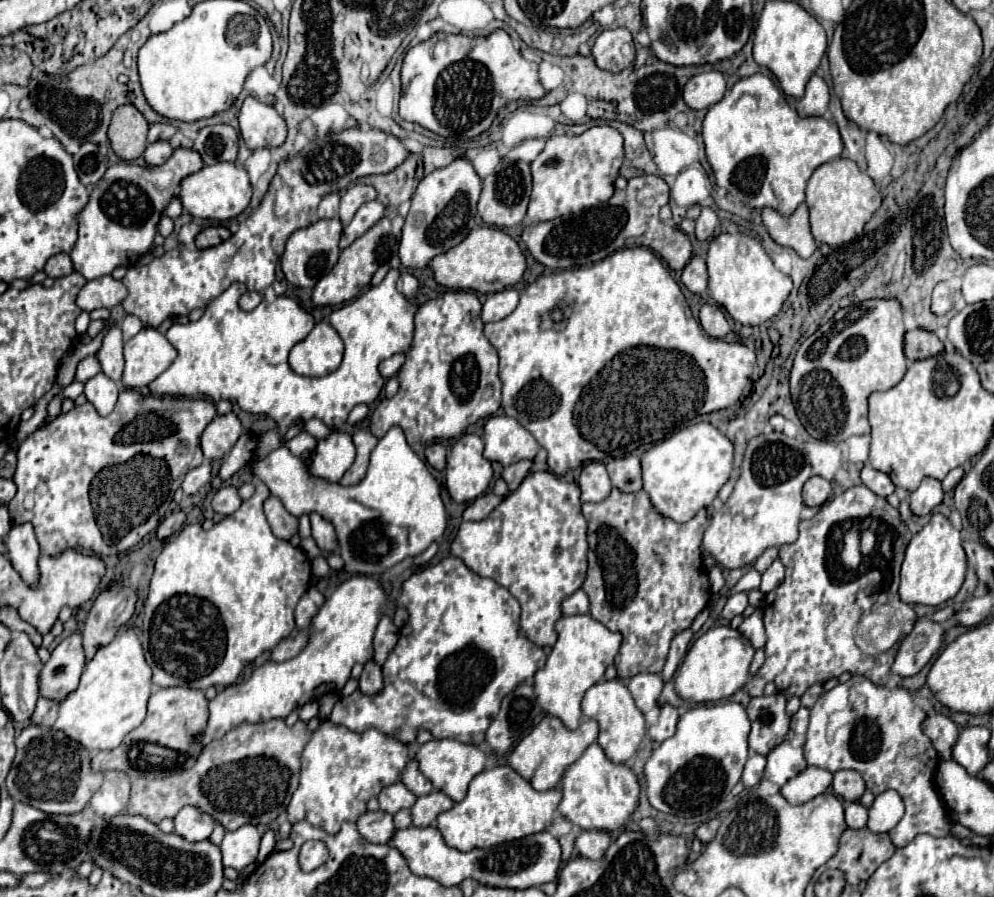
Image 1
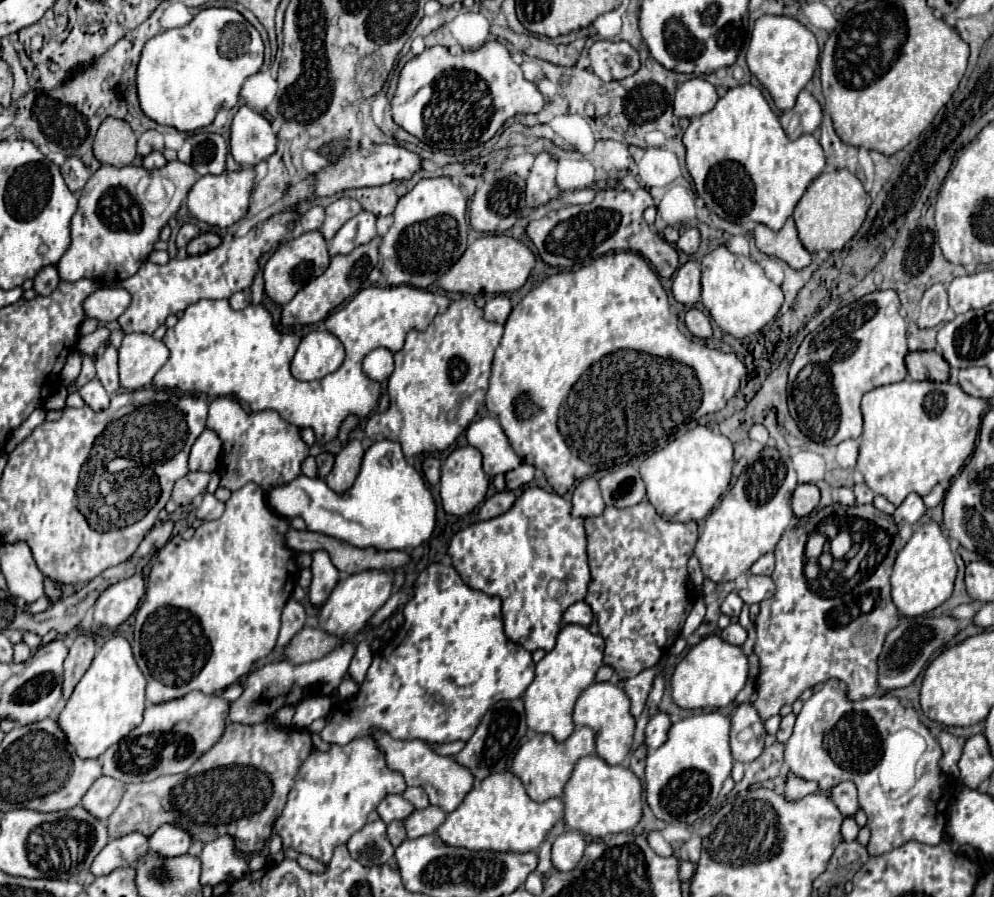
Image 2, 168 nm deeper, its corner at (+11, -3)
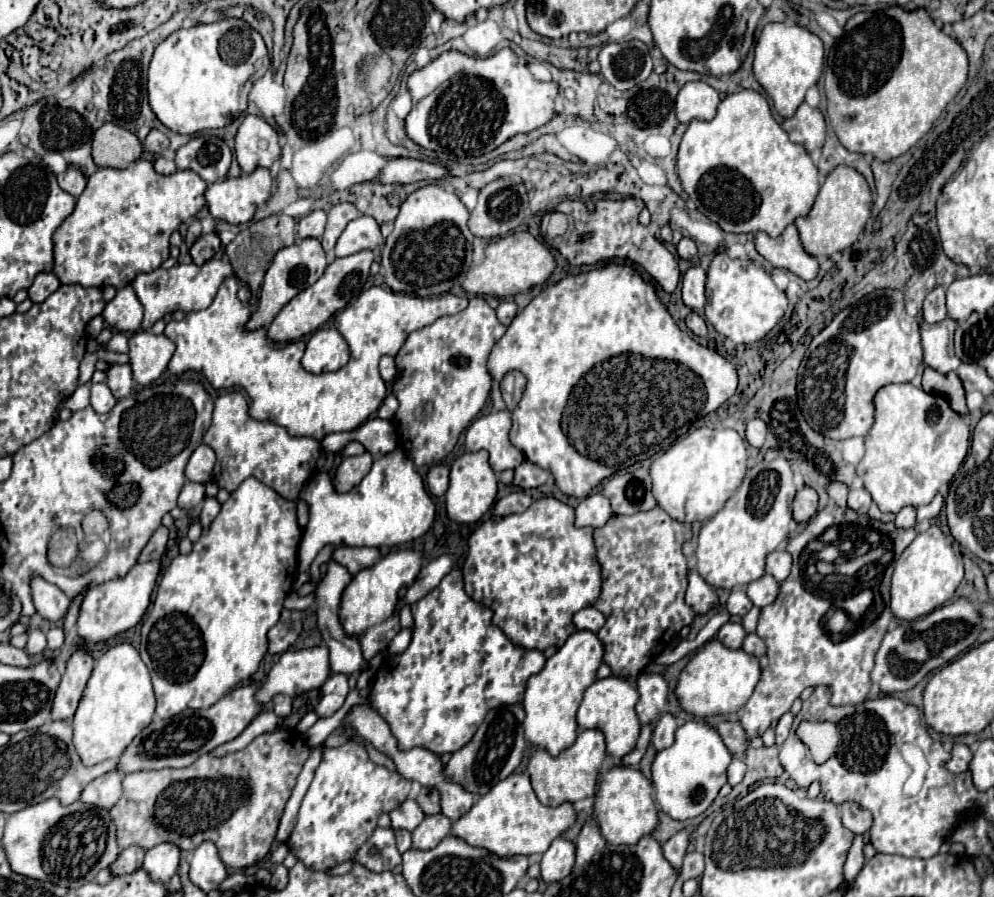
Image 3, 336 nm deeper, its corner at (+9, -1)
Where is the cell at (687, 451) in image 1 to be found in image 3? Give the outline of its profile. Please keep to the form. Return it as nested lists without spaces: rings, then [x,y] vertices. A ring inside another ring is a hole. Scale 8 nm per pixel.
[[[702,426],[652,462],[654,498],[658,506],[678,522],[704,522],[712,518],[740,486],[746,474],[746,460],[748,452],[736,430],[712,430]]]

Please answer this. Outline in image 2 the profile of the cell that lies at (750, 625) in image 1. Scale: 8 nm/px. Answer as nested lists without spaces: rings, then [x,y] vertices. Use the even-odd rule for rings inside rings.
[[[736,622],[736,624],[730,624],[728,628],[724,628],[720,632],[720,638],[726,640],[728,644],[734,644],[734,646],[742,646],[746,642],[746,630]]]

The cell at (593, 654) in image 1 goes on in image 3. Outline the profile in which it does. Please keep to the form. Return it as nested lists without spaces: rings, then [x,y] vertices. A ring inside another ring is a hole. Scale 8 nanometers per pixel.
[[[576,630],[564,642],[562,648],[556,650],[552,658],[546,660],[544,668],[530,676],[524,694],[524,736],[538,748],[548,750],[552,756],[560,754],[564,748],[572,746],[578,734],[576,710],[582,702],[584,690],[596,682],[596,670],[602,664],[604,644],[590,630]]]

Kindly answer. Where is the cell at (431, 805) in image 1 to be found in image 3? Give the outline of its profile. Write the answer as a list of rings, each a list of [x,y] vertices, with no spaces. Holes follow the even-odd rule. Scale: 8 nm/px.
[[[434,814],[434,816],[426,816],[416,830],[412,830],[412,846],[418,850],[428,850],[432,846],[436,846],[440,842],[440,838],[450,834],[450,818],[446,818],[444,814]]]

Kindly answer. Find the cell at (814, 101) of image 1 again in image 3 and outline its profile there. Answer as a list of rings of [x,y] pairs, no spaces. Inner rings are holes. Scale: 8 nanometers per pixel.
[[[802,102],[792,118],[786,118],[782,122],[782,128],[790,136],[792,142],[804,144],[804,148],[814,154],[824,146],[826,138],[826,120],[818,108],[808,106]]]

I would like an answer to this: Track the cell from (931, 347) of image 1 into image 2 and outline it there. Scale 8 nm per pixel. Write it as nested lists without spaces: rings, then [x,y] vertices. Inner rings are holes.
[[[910,352],[906,356],[908,374],[912,380],[948,380],[950,366],[938,352]]]

